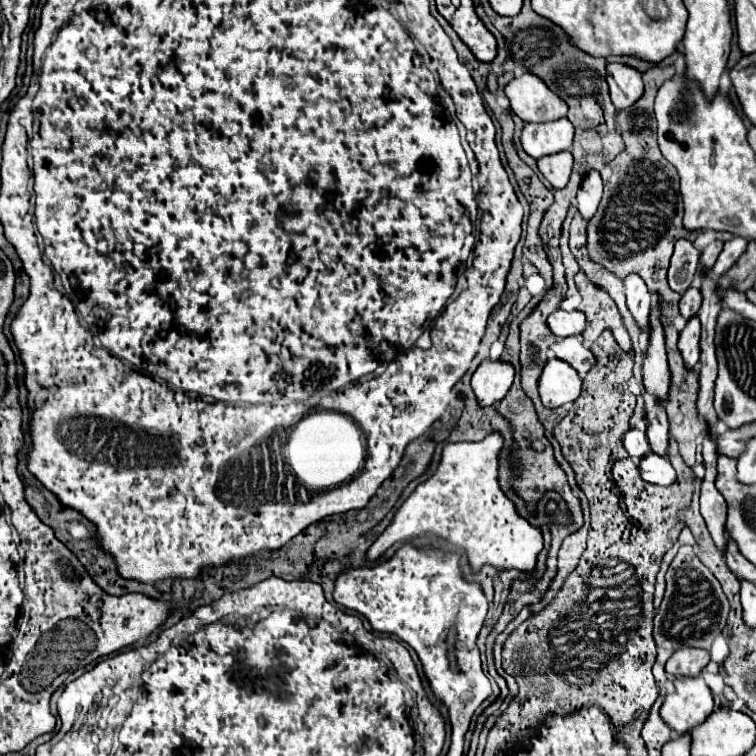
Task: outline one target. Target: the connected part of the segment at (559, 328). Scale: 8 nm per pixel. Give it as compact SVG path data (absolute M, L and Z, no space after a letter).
M556 311L548 317L548 327L556 337L570 337L570 335L580 335L586 329L586 315L582 311Z

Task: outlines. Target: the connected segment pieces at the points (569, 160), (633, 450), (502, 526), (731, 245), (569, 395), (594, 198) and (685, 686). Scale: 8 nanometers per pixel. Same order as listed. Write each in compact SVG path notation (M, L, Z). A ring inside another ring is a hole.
M560 151L560 153L546 155L546 157L538 159L540 173L548 179L548 183L554 189L566 187L570 173L572 173L572 165L574 165L574 157L570 151Z
M630 429L624 435L624 447L630 453L632 461L638 463L638 459L642 459L642 455L650 453L650 443L646 443L646 433L638 431L638 429Z
M490 431L482 441L458 441L458 443L448 443L442 451L438 469L424 481L420 483L412 495L402 503L402 507L396 511L392 523L386 527L386 531L368 547L366 559L376 561L380 559L394 543L406 543L414 537L432 533L448 543L462 547L466 551L468 563L474 573L482 571L482 567L490 565L496 571L504 569L518 569L520 573L534 573L536 569L536 559L540 551L544 549L544 539L540 527L534 527L526 517L522 517L516 509L514 503L500 491L498 483L498 467L500 467L500 453L504 449L504 437L500 431Z
M734 237L734 239L726 241L722 253L718 255L718 261L712 267L712 275L714 277L722 277L724 273L728 273L730 267L734 267L734 263L746 251L746 247L748 247L748 239L742 239L742 237Z
M550 357L542 371L538 391L544 407L556 409L578 399L582 391L582 379L568 363L562 363L558 357Z
M590 171L584 177L584 181L582 181L580 189L578 189L578 197L576 197L578 211L580 211L580 215L586 221L590 221L594 217L600 199L602 199L602 179L600 179L600 173L598 171Z
M684 677L674 681L674 693L666 695L660 717L672 731L684 735L704 723L712 709L714 701L706 681L702 677Z

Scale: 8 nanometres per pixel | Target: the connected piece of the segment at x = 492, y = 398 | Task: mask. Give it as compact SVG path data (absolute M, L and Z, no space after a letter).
M482 361L472 375L472 389L482 407L500 401L514 381L514 365L510 361Z

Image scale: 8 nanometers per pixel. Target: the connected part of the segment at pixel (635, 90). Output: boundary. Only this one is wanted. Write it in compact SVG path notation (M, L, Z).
M610 63L606 69L608 69L606 81L610 85L610 99L614 107L628 109L644 93L644 83L642 83L644 73L622 63Z

